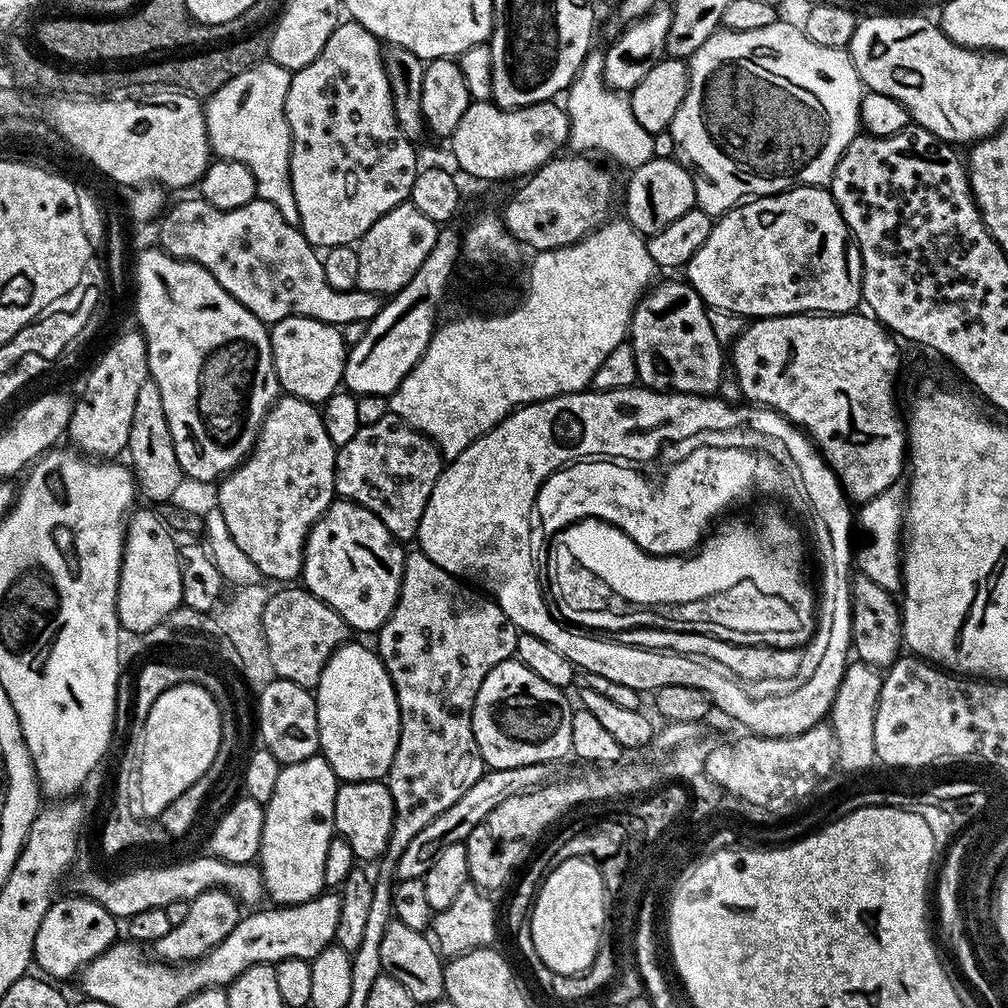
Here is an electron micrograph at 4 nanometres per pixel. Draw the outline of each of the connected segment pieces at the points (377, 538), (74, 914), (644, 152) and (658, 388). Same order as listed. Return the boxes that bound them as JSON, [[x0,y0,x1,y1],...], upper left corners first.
[[302,498,406,634],[32,896,118,982],[566,50,654,170],[628,279,726,396]]

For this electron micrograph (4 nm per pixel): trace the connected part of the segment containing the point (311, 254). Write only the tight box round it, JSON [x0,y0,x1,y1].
[158,198,382,326]

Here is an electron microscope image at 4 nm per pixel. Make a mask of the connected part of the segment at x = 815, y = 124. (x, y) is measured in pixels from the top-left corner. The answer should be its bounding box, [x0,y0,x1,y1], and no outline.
[670,22,862,218]

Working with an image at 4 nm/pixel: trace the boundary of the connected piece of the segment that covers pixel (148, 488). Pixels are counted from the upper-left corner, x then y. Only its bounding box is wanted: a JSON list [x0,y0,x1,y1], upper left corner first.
[126,378,185,501]

